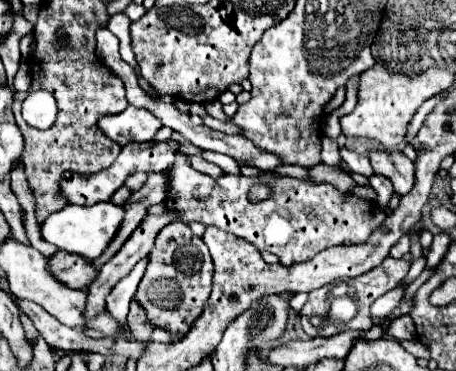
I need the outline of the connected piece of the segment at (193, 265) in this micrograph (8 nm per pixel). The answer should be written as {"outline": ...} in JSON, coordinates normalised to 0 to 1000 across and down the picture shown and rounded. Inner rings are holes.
{"outline":[[[382,593],[346,625],[338,668],[325,685],[316,749],[294,803],[338,879],[368,889],[377,906],[408,906],[461,798],[465,739],[469,712],[447,647],[417,625],[412,604]]]}

